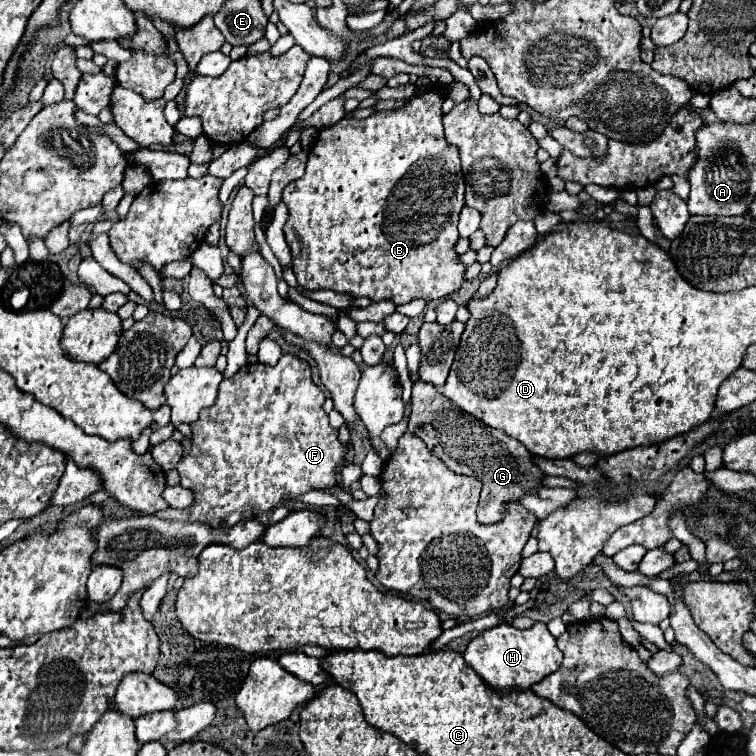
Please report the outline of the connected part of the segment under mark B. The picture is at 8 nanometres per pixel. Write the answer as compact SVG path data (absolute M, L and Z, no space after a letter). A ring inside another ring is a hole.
M432 85L424 93L416 93L410 99L406 99L406 105L390 111L378 111L372 113L366 119L342 119L332 127L326 127L318 133L318 141L312 147L308 155L308 165L306 173L296 179L294 183L286 185L282 193L282 201L288 205L288 223L284 225L286 233L286 243L292 251L292 267L294 275L298 279L298 285L308 289L308 291L320 291L320 289L332 289L338 293L350 293L356 297L370 297L372 301L380 299L392 299L396 305L410 303L414 299L440 299L456 293L460 285L464 283L464 273L466 265L458 259L458 253L454 251L456 241L460 239L456 221L460 217L460 211L464 207L464 173L462 173L462 161L460 161L460 151L458 147L450 145L444 137L444 127L442 127L442 103L446 95L442 93L440 85Z

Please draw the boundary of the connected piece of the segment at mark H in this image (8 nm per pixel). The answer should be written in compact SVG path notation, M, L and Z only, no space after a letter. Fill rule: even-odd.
M536 621L530 629L516 629L502 623L474 637L464 651L464 661L494 689L530 689L532 683L560 667L562 651L556 647L556 639L542 621Z

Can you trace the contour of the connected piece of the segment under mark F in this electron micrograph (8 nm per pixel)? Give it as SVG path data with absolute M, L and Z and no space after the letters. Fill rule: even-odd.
M284 353L284 355L280 357L280 361L278 361L274 367L272 367L272 365L264 365L264 363L254 363L254 365L242 367L234 377L224 379L224 381L220 383L216 403L214 403L212 407L208 407L208 409L202 409L198 421L194 421L194 423L190 425L190 429L192 429L192 437L190 437L192 449L190 449L190 453L188 453L186 457L182 457L182 459L178 461L178 465L176 465L176 469L178 469L178 473L180 473L180 485L192 489L194 495L196 495L196 501L194 501L192 507L188 507L188 509L178 510L168 508L164 511L159 511L156 515L161 519L171 522L182 519L182 521L190 521L190 523L192 523L192 521L200 521L200 523L208 523L208 525L214 525L214 527L216 527L216 525L222 525L222 523L232 527L232 525L236 525L238 521L246 521L246 519L248 519L248 511L250 511L252 517L258 517L258 515L264 515L264 513L268 513L268 511L280 507L286 499L296 499L296 497L300 497L300 495L306 493L306 491L330 489L330 487L334 487L334 485L336 485L336 467L338 467L338 463L346 465L346 455L350 453L352 443L344 445L344 443L338 439L338 429L330 427L328 415L322 411L324 399L326 399L326 397L324 397L322 389L320 389L318 385L314 385L314 381L312 381L312 369L310 369L310 365L308 365L306 361L302 361L302 359L298 359L298 357L292 355L292 353Z

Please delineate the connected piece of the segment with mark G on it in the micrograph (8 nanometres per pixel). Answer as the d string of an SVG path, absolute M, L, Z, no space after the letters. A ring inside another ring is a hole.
M416 381L412 389L412 415L408 419L408 431L420 437L426 447L448 465L450 471L482 481L478 503L478 521L482 525L500 523L510 503L520 503L524 495L544 487L544 471L534 463L534 455L520 445L520 441L504 431L476 421L476 417L468 413L460 413L460 409L456 409L438 387L424 381Z

